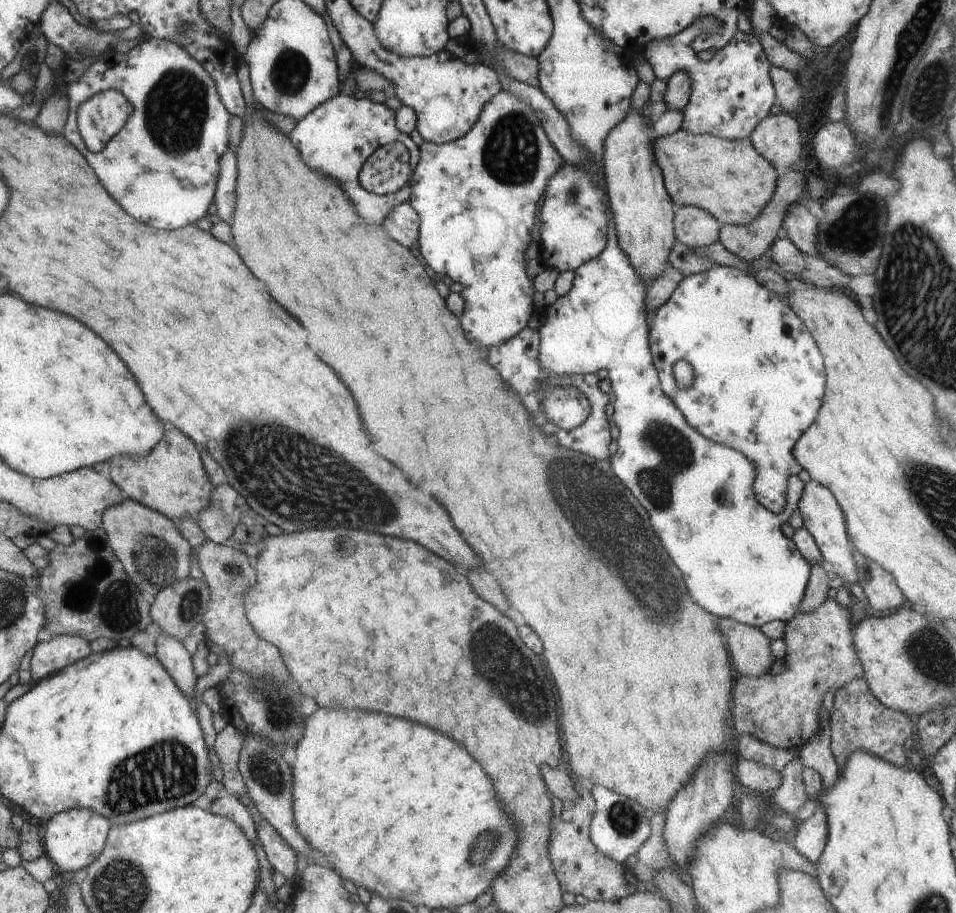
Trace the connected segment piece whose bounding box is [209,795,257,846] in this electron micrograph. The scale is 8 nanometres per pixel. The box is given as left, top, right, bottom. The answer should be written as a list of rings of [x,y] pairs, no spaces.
[[[234,795],[218,798],[218,800],[214,800],[210,804],[209,811],[234,821],[252,843],[252,846],[254,846],[254,840],[257,838],[256,824],[252,820],[250,811],[239,798],[236,798]]]

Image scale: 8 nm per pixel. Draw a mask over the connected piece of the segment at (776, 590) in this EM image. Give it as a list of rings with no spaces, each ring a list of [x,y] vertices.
[[[490,61],[488,65],[491,69],[497,72],[502,91],[506,91],[511,95],[514,95],[518,100],[524,103],[530,103],[533,113],[536,115],[540,126],[544,129],[548,140],[554,145],[554,148],[560,153],[561,158],[566,163],[578,165],[584,163],[589,166],[589,169],[596,171],[595,175],[595,188],[602,194],[602,202],[607,204],[607,245],[606,248],[591,261],[578,267],[575,271],[575,278],[573,281],[573,286],[570,291],[551,304],[544,307],[541,312],[541,322],[537,327],[539,332],[539,349],[538,349],[538,362],[539,367],[543,370],[546,375],[557,375],[558,377],[563,377],[564,375],[591,375],[596,374],[598,370],[608,370],[610,374],[610,380],[612,387],[616,393],[616,399],[614,402],[614,412],[612,421],[618,426],[619,437],[617,438],[618,448],[616,448],[616,453],[610,458],[610,464],[614,474],[620,478],[620,482],[634,494],[634,498],[644,506],[644,510],[650,514],[650,522],[654,526],[654,532],[658,534],[660,542],[664,544],[668,556],[674,560],[674,564],[678,566],[678,570],[682,572],[684,576],[684,582],[688,586],[688,592],[690,592],[690,598],[692,602],[696,602],[698,606],[702,606],[704,610],[716,614],[716,618],[732,619],[739,623],[744,623],[745,625],[750,625],[753,627],[761,627],[764,623],[770,621],[784,621],[787,623],[792,620],[799,612],[799,604],[803,599],[807,582],[809,581],[809,576],[811,575],[811,567],[809,562],[798,552],[797,546],[794,544],[792,539],[784,536],[782,532],[782,524],[788,523],[788,518],[796,512],[799,508],[799,502],[801,499],[801,494],[803,491],[804,483],[798,477],[798,475],[790,475],[787,481],[787,498],[788,501],[784,510],[780,514],[774,514],[770,512],[767,508],[764,508],[754,496],[753,493],[753,480],[757,473],[755,472],[755,465],[753,465],[748,458],[746,458],[741,452],[734,450],[733,448],[724,446],[723,444],[712,442],[704,436],[700,436],[696,432],[692,425],[688,424],[688,421],[684,418],[684,415],[680,412],[680,409],[670,400],[667,394],[664,394],[662,390],[658,371],[652,362],[652,355],[648,340],[649,331],[646,324],[646,311],[644,306],[644,299],[646,294],[647,286],[641,281],[638,273],[632,268],[629,263],[628,257],[624,254],[624,251],[618,246],[615,223],[613,222],[613,213],[611,212],[611,207],[609,206],[609,197],[607,196],[607,191],[605,190],[605,180],[603,179],[603,170],[594,169],[591,164],[592,160],[587,151],[584,151],[581,147],[578,147],[576,143],[572,142],[572,138],[569,135],[569,128],[566,119],[560,114],[560,111],[548,100],[548,97],[538,88],[538,86],[530,85],[528,83],[513,79],[505,73],[504,67],[502,65],[497,65],[494,61]]]

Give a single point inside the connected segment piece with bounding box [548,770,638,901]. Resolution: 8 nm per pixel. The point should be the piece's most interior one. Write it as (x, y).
(581, 868)

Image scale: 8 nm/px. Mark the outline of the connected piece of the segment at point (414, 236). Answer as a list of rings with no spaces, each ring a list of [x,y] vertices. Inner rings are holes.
[[[408,203],[394,207],[387,219],[384,220],[383,226],[394,240],[404,244],[406,248],[410,248],[418,240],[419,216]]]

